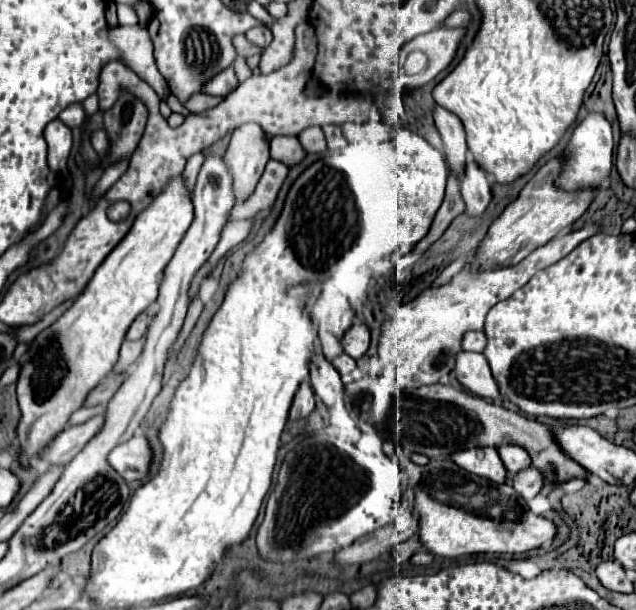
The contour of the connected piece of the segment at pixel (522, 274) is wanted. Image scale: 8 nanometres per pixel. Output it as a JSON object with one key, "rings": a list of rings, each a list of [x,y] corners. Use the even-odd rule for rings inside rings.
{"rings":[[[585,226],[577,232],[557,236],[557,240],[547,242],[545,246],[533,250],[525,260],[509,268],[497,268],[491,272],[471,274],[463,268],[451,282],[439,288],[427,288],[413,302],[403,304],[391,316],[381,329],[377,349],[381,342],[383,350],[378,351],[380,367],[367,367],[367,378],[385,380],[385,386],[391,386],[391,400],[399,390],[419,388],[427,384],[437,384],[441,376],[447,376],[453,370],[455,354],[461,352],[461,336],[467,330],[483,330],[487,312],[501,300],[507,300],[515,290],[525,286],[537,270],[543,270],[563,256],[567,256],[579,242],[597,234],[597,226]]]}

